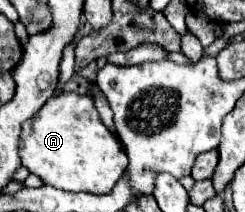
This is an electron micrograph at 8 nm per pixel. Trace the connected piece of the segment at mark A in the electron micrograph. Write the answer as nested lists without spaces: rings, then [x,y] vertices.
[[[58,91],[52,99],[44,103],[44,107],[22,125],[20,133],[20,163],[26,167],[32,175],[40,177],[44,185],[72,191],[72,193],[92,193],[92,195],[104,195],[112,191],[112,187],[118,183],[118,179],[124,175],[128,167],[128,157],[120,153],[118,139],[104,127],[100,121],[100,115],[96,111],[94,99],[90,95],[80,95],[76,91]]]

